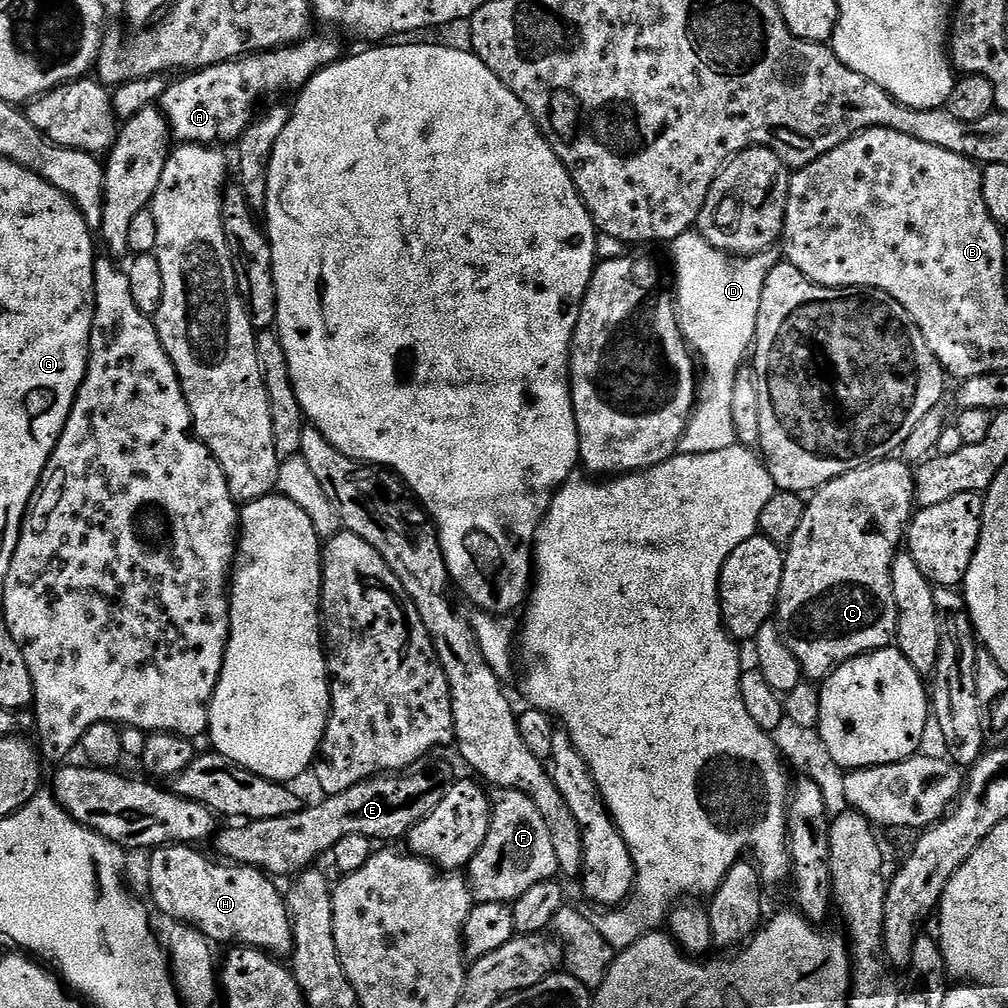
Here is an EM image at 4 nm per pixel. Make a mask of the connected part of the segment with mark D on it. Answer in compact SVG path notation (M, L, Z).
M689 230L677 240L671 241L672 256L676 259L676 288L674 287L674 303L676 305L676 319L680 322L680 329L684 341L698 357L702 365L702 383L698 388L696 407L692 409L692 416L684 427L678 445L683 455L714 454L714 450L726 450L737 443L734 430L734 382L742 365L744 355L749 355L756 339L756 323L758 322L758 306L762 298L762 286L766 282L766 274L778 263L775 251L759 252L756 256L737 258L726 252L720 252L706 242L699 231Z

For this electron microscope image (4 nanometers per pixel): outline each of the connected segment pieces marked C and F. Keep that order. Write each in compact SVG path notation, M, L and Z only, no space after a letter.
M903 459L876 460L822 485L809 500L812 501L804 517L798 520L798 534L786 546L774 620L785 646L800 663L803 675L809 681L822 682L847 660L877 652L895 641L898 610L894 602L892 563L901 551L914 515L916 477Z
M504 790L499 795L492 806L486 842L482 842L482 850L478 850L468 863L466 879L479 903L511 905L522 898L530 886L553 879L560 872L560 867L558 854L554 854L554 845L550 843L550 830L546 830L546 822L542 822L538 806L534 806L525 792Z

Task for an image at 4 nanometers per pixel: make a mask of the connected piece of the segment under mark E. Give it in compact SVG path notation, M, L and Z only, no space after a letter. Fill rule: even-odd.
M436 760L427 764L423 765L424 772L405 770L371 776L369 780L350 786L350 790L342 790L342 794L324 796L321 804L313 808L301 807L300 811L289 816L249 820L236 826L240 828L221 827L215 833L214 845L225 861L258 868L276 878L292 878L313 867L319 856L327 857L332 847L346 838L346 834L362 834L374 842L407 837L408 831L430 815L442 798L446 798L454 783L452 768L446 761Z

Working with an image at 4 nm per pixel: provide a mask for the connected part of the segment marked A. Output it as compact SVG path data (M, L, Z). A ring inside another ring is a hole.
M315 36L286 48L257 52L226 64L201 68L183 75L186 77L177 84L171 83L158 101L160 111L168 120L171 139L180 144L209 146L224 146L227 140L239 141L240 135L251 126L256 103L263 96L276 98L279 92L295 93L309 84L316 73L341 59L342 52L334 41Z

